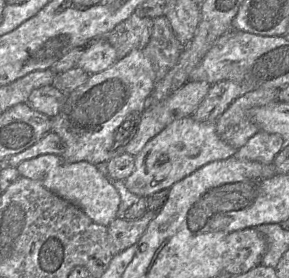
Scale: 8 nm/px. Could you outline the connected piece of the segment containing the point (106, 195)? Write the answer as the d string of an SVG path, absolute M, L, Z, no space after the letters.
M45 154L25 160L16 168L21 176L40 182L46 189L79 207L99 225L108 227L117 218L120 195L97 166L91 163L86 161L69 163L62 156Z

